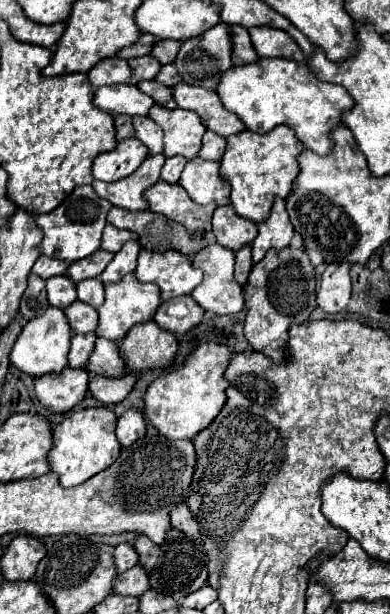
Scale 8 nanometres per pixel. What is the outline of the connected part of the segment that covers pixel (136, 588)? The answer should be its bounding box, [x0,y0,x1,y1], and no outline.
[115,565,151,597]

